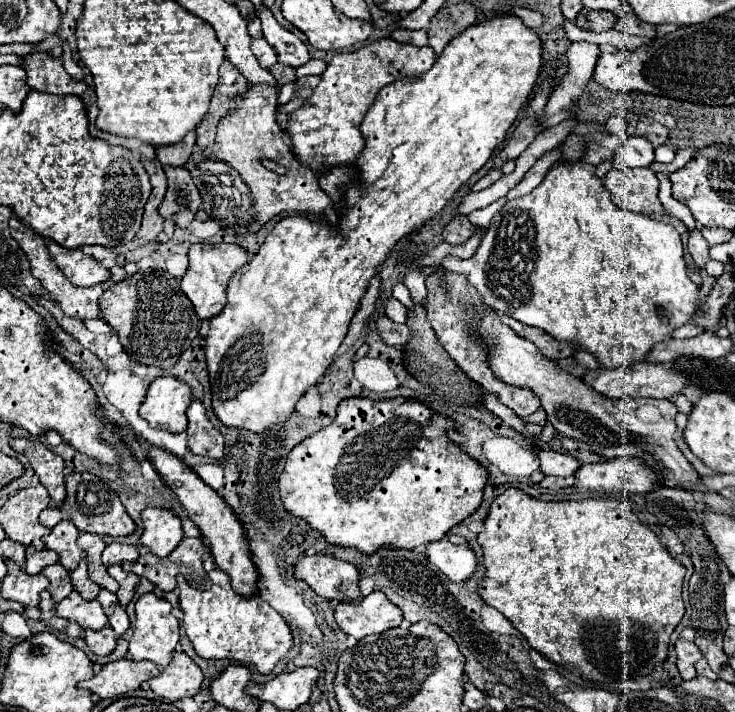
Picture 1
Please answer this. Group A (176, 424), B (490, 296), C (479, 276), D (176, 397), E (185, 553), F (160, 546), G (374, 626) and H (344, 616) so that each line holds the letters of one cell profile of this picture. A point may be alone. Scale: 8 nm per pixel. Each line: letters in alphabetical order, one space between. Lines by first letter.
A D
B C
E
F
G H

